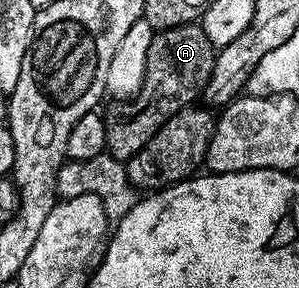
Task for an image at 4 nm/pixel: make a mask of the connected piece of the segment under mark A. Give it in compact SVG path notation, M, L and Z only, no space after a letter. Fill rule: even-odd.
M201 24L177 25L171 29L159 29L148 47L148 63L144 71L144 83L129 102L126 113L109 114L106 117L106 152L120 162L134 157L182 109L193 106L202 96L202 89L212 75L216 50Z

